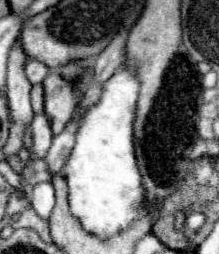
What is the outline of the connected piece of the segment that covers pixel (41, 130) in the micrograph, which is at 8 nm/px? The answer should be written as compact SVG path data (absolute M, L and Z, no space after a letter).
M41 112L41 114L35 114L31 128L33 128L33 150L37 152L37 156L43 158L51 146L51 140L53 140L51 124L47 122L47 116Z

